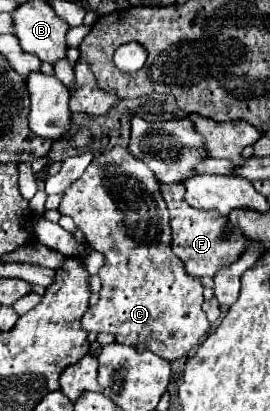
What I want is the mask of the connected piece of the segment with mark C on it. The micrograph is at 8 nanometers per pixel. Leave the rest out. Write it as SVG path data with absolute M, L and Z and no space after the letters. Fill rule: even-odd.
M113 146L111 150L105 150L101 156L93 158L83 176L65 190L59 212L73 218L77 228L85 234L87 244L105 256L105 264L99 270L99 278L103 282L99 302L81 318L83 330L109 332L119 344L149 348L169 362L181 358L205 338L209 332L209 320L201 310L201 280L189 278L189 274L185 274L185 266L181 266L181 260L171 252L169 212L161 196L159 182L145 162L135 160L125 146Z

